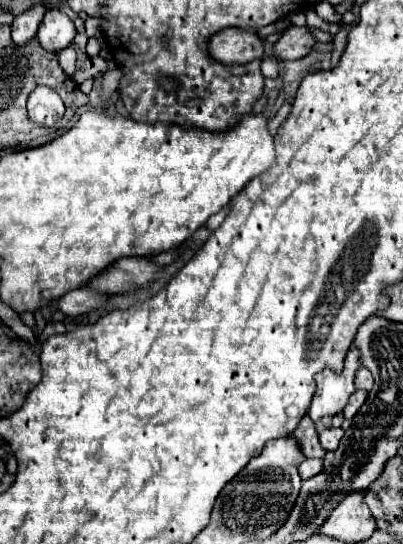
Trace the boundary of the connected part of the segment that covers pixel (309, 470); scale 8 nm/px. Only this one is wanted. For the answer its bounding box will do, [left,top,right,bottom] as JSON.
[300,458,322,480]

